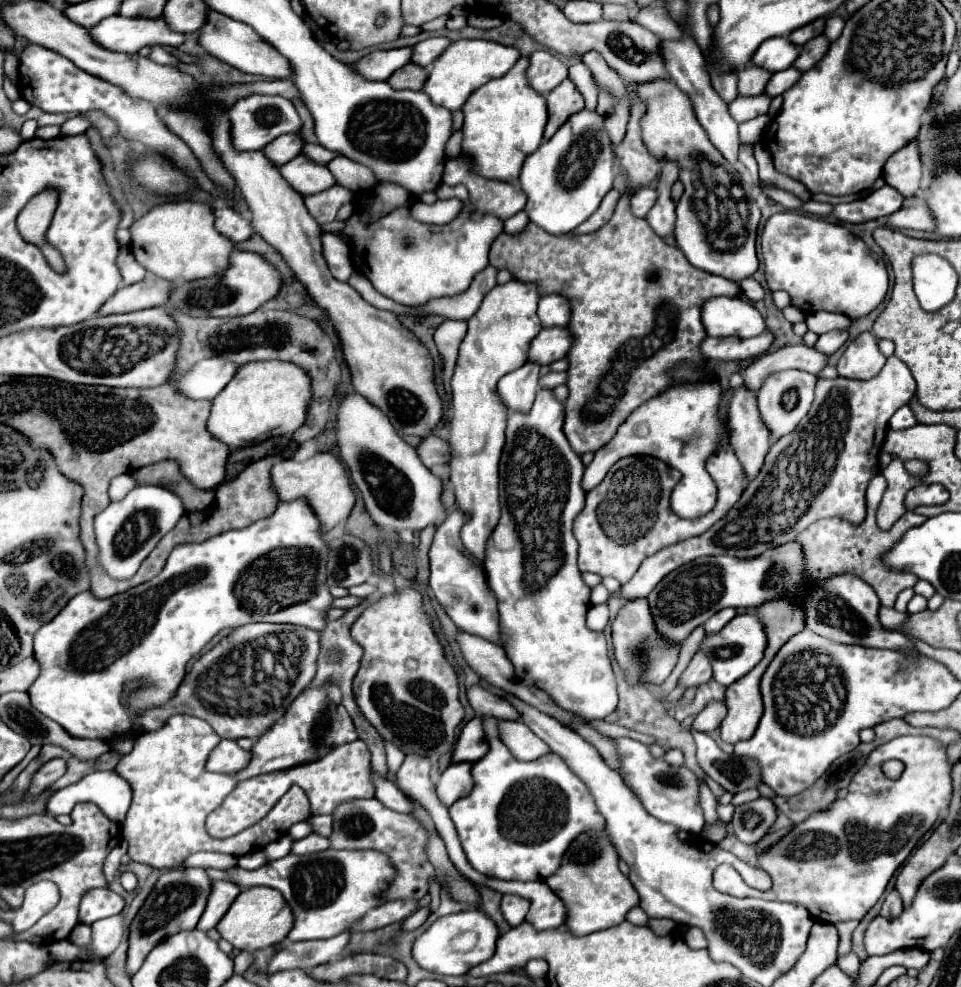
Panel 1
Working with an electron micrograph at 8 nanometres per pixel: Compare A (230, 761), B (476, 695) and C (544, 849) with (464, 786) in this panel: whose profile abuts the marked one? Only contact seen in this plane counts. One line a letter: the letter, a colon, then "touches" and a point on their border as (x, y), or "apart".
A: apart
B: apart
C: touches (471, 789)

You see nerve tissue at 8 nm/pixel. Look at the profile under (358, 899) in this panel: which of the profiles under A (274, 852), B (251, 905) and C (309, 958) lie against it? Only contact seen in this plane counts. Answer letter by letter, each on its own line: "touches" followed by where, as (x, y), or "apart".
A: touches (279, 858)
B: touches (282, 897)
C: touches (315, 939)

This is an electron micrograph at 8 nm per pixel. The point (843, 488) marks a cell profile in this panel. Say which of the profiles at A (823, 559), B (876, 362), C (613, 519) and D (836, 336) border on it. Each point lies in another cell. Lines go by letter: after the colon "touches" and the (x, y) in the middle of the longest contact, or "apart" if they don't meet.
A: touches (841, 517)
B: touches (867, 379)
C: touches (687, 537)
D: apart

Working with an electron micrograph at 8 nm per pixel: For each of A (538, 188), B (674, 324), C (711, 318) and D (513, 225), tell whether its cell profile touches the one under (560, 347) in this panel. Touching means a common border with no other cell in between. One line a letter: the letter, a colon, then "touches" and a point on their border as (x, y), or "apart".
A: apart
B: touches (571, 340)
C: apart
D: apart

